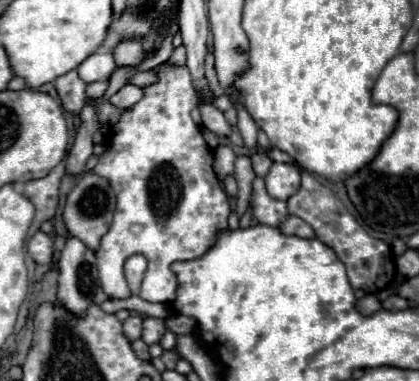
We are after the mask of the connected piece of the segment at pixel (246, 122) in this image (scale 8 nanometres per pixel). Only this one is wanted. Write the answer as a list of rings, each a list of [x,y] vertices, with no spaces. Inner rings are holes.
[[[235,106],[237,108],[237,116],[239,116],[239,122],[237,122],[237,128],[243,136],[243,142],[247,148],[257,148],[257,136],[255,136],[255,120],[249,116],[249,112],[243,108],[243,106]]]

